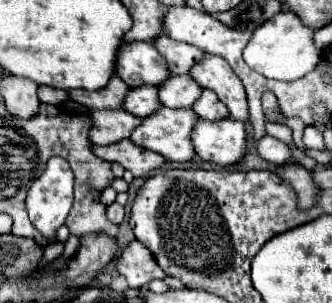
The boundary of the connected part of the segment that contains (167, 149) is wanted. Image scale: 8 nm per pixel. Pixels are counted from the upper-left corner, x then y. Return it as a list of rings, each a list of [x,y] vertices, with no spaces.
[[[162,106],[132,132],[132,142],[162,154],[168,160],[184,162],[194,156],[190,134],[196,122],[194,110],[172,110]]]

